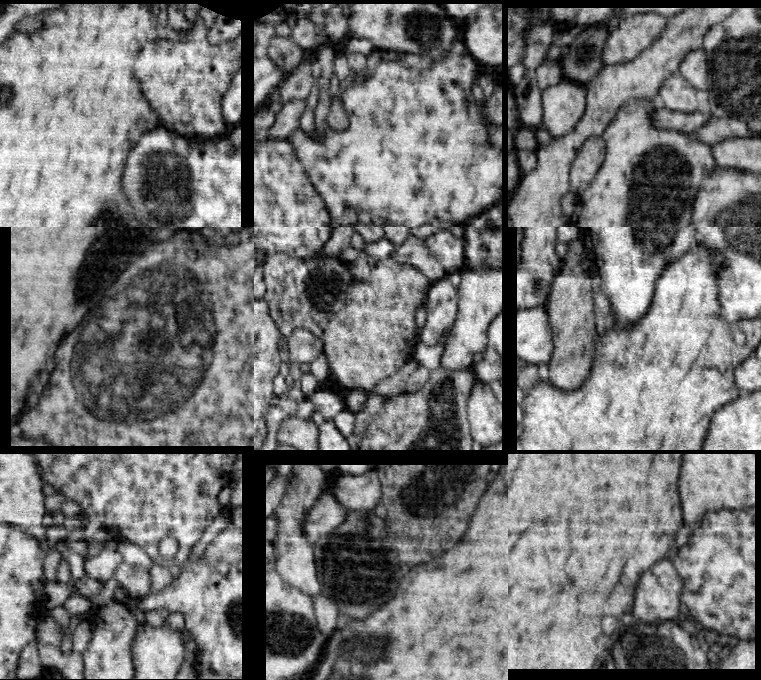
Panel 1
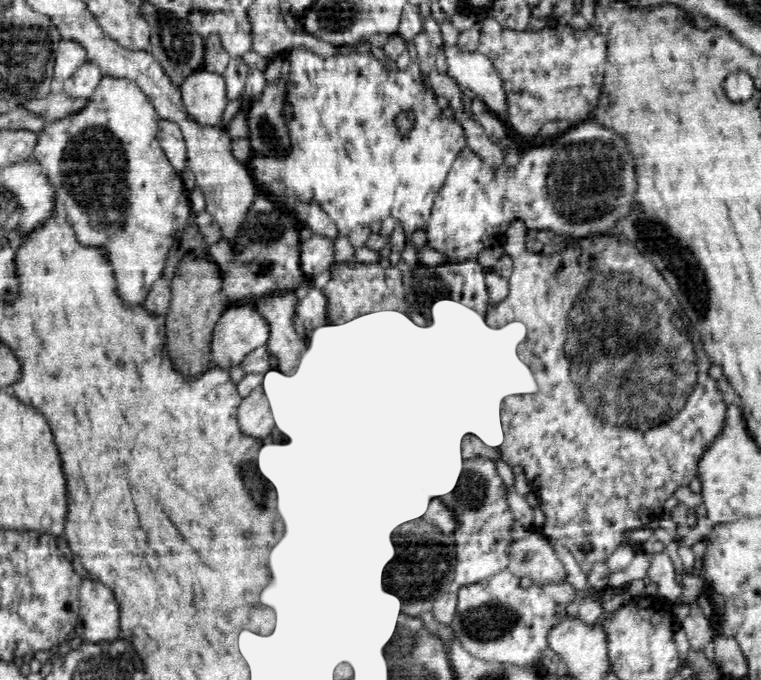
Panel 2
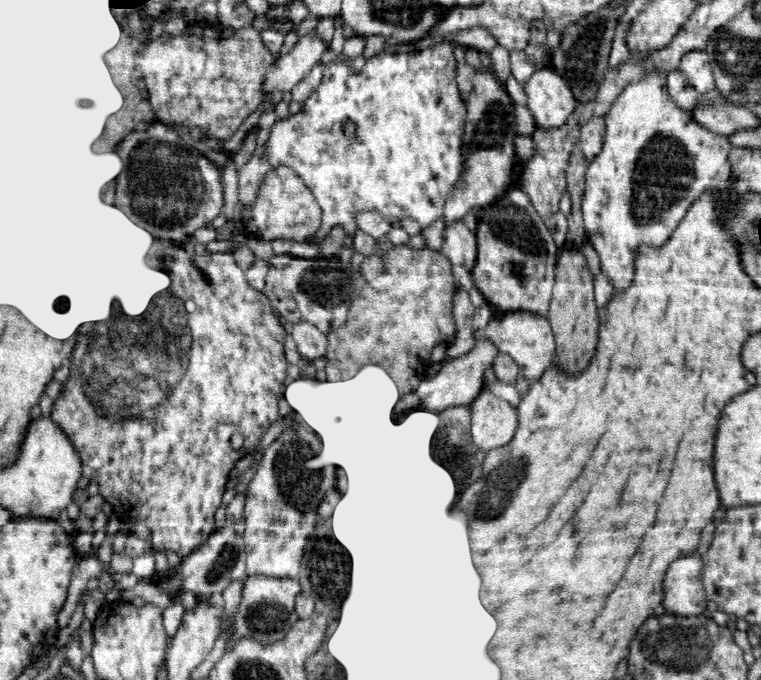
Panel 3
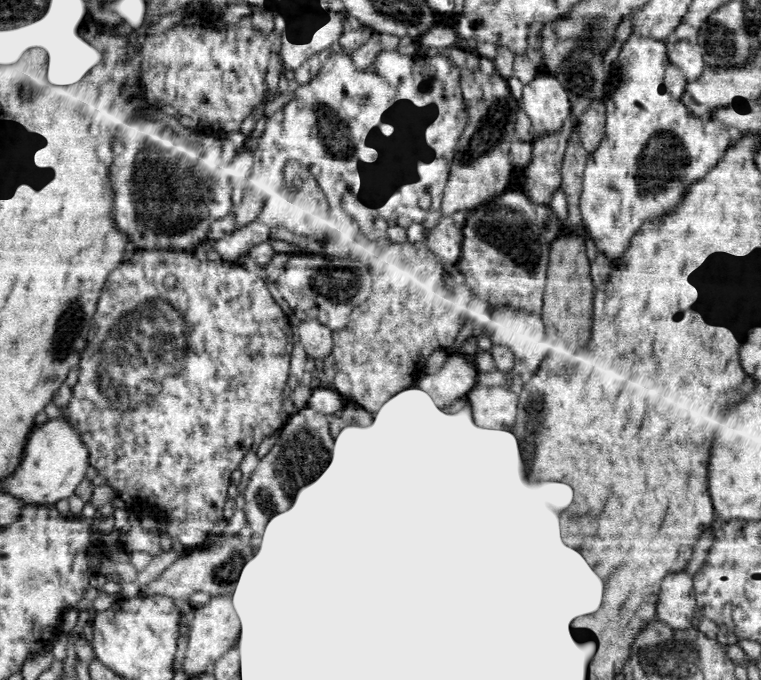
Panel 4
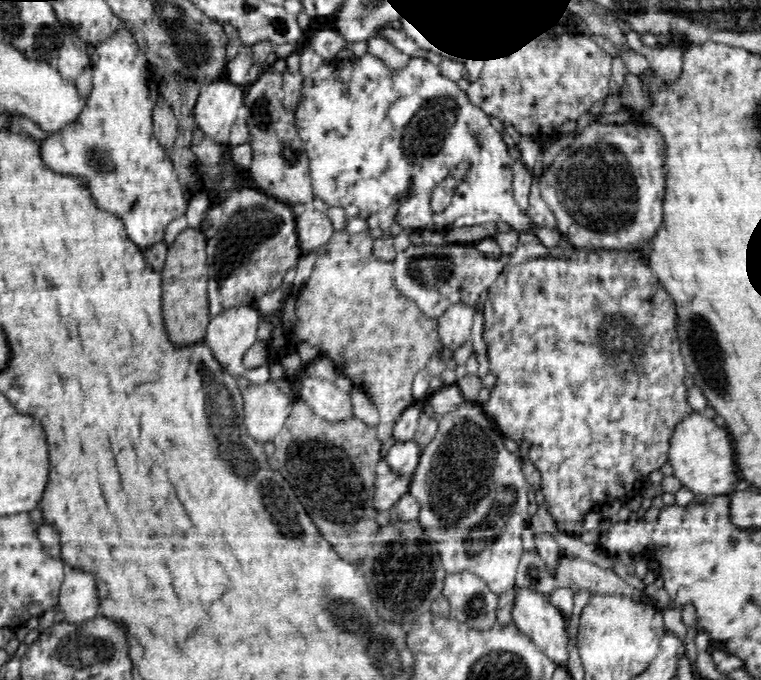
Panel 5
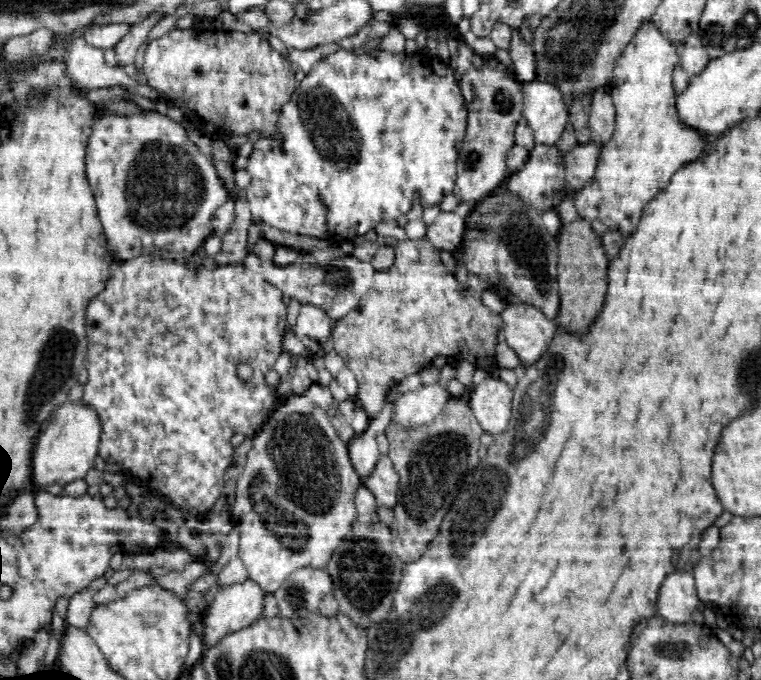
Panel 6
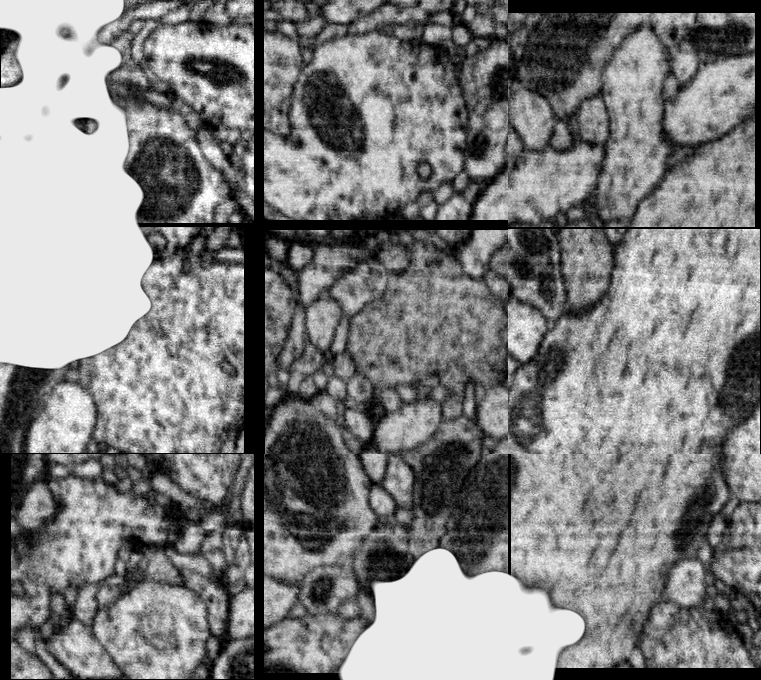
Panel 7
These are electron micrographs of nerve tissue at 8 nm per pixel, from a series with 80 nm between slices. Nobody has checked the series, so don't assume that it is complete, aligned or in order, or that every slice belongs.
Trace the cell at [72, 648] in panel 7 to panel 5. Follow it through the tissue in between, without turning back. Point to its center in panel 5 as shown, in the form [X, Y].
[663, 669]

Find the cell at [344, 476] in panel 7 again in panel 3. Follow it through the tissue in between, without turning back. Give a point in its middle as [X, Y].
[282, 501]

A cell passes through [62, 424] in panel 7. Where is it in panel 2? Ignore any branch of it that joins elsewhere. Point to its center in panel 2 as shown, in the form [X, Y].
[736, 482]

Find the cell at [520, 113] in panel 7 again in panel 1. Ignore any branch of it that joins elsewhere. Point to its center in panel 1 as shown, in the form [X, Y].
[563, 106]

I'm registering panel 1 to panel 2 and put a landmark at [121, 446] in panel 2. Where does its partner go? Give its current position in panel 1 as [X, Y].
[643, 441]

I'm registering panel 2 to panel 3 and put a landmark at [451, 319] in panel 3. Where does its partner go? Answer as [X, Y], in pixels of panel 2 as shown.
[321, 317]

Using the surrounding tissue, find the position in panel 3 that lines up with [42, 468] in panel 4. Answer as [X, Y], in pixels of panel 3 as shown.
[43, 469]

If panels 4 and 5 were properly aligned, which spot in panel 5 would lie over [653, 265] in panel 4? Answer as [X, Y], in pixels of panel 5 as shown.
[108, 271]

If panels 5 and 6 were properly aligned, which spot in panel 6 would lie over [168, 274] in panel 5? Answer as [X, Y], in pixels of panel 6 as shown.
[594, 272]

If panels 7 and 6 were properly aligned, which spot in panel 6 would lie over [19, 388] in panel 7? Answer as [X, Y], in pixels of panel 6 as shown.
[32, 402]

